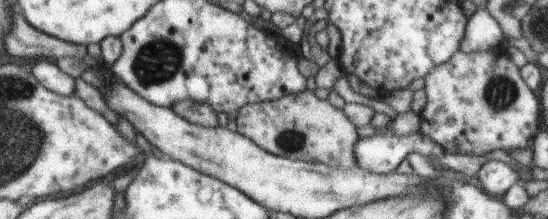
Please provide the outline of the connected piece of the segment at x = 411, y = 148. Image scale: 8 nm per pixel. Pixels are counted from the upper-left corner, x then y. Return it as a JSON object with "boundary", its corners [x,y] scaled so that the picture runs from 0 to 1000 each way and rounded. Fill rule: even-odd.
{"boundary":[[[766,603],[745,626],[686,607],[672,626],[657,621],[646,658],[650,758],[688,795],[723,781],[745,699],[754,694],[796,726],[812,703],[808,671]]]}

